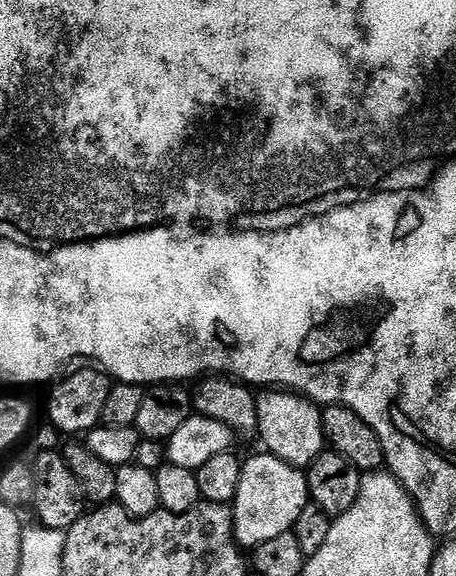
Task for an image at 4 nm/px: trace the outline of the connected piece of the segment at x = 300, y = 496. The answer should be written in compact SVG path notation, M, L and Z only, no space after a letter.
M259 452L255 457L242 461L240 487L232 502L234 538L246 551L253 551L260 543L268 543L268 539L276 539L276 535L291 532L296 519L300 519L300 511L311 504L306 473L274 457L270 452Z

